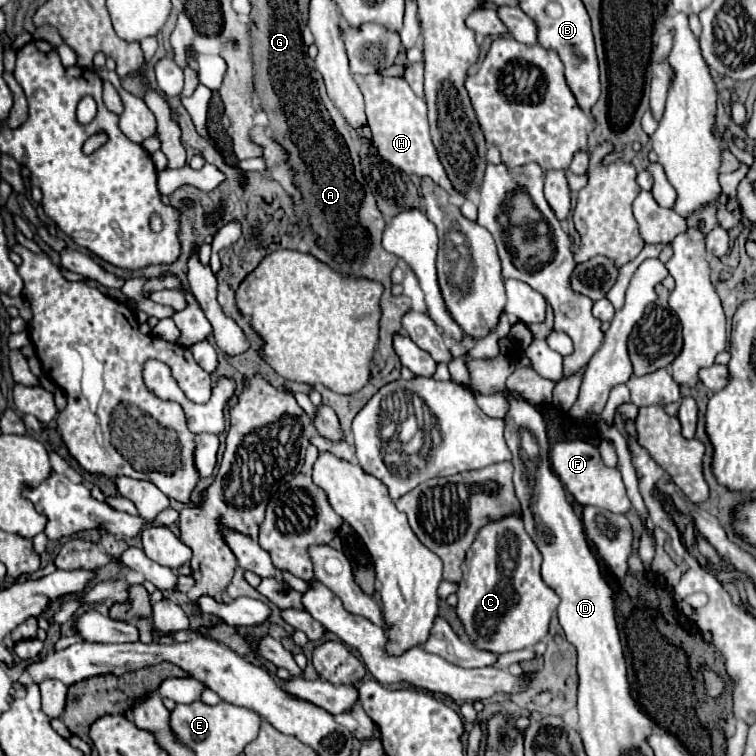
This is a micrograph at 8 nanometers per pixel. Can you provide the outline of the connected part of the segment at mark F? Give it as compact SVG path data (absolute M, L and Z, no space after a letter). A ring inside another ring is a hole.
M583 439L559 441L551 447L551 467L561 479L561 483L571 491L571 495L581 505L595 505L609 509L613 513L627 513L631 509L631 501L625 493L625 485L621 481L621 473L617 467L605 467L599 455L599 449Z

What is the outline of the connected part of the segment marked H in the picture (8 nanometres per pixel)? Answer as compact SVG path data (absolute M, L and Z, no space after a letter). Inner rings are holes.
M379 73L353 75L353 77L365 97L365 113L367 113L367 119L373 131L373 143L379 155L391 165L405 171L407 175L431 177L447 193L455 193L437 159L437 151L429 137L425 99L417 97L403 77L385 77Z

